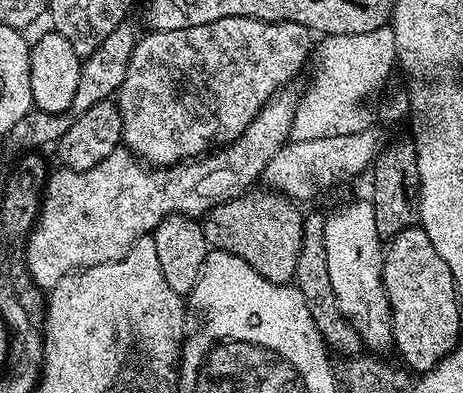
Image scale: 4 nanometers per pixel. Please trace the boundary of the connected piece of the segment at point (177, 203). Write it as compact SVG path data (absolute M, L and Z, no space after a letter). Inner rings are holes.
M289 85L273 95L240 139L207 155L201 155L199 159L189 159L172 167L149 169L131 151L117 149L85 172L53 170L49 174L48 185L44 188L40 214L36 217L36 226L28 237L26 248L27 269L37 286L41 289L51 289L58 285L58 281L83 268L118 261L132 248L134 241L138 241L144 235L151 235L153 229L166 217L203 217L209 209L219 203L243 195L255 184L252 183L255 179L259 180L263 176L267 162L274 157L274 153L278 153L290 139L294 113L301 97L301 92L295 91L294 87Z

